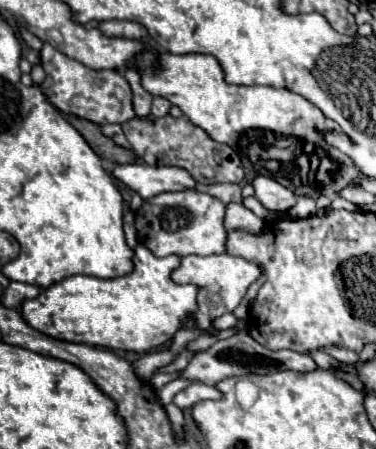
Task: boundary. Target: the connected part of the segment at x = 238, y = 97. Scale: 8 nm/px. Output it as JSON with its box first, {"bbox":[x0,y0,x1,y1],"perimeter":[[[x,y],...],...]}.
{"bbox":[131,48,337,192],"perimeter":[[[145,48],[131,58],[131,64],[141,74],[141,86],[149,94],[167,98],[173,106],[181,108],[181,112],[195,126],[205,130],[213,140],[231,146],[239,154],[245,170],[267,178],[275,178],[279,184],[291,188],[293,192],[297,192],[297,180],[293,180],[293,174],[289,174],[289,170],[271,170],[273,162],[267,162],[267,148],[259,142],[257,136],[263,134],[265,138],[269,132],[277,136],[299,138],[303,142],[323,144],[325,140],[319,130],[337,130],[337,124],[327,120],[319,108],[285,88],[227,84],[223,80],[223,70],[219,62],[207,54],[155,54],[149,48]]]}

